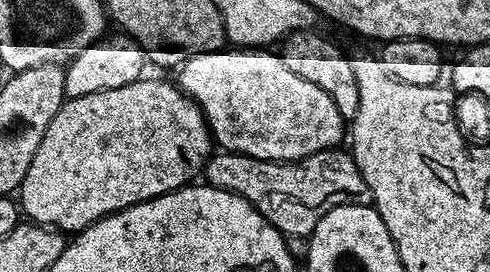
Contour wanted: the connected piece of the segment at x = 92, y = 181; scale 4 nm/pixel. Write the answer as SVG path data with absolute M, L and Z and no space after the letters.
M147 80L64 100L17 190L22 216L28 222L74 235L110 213L120 213L122 209L190 185L198 173L200 176L204 172L213 152L213 138L199 104L186 97L178 84Z

